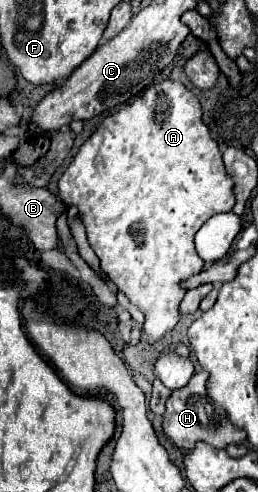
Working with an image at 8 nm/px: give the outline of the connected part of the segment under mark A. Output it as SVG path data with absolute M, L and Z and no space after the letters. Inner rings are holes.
M165 80L165 82L149 86L141 98L135 98L131 104L127 104L125 108L121 108L117 114L107 116L99 124L99 128L89 136L89 140L79 148L77 156L73 158L73 162L63 172L61 182L59 182L59 196L61 196L61 200L67 206L77 206L79 218L81 218L85 230L87 230L87 240L89 240L93 252L97 254L97 258L101 260L101 270L109 276L109 280L121 292L125 292L129 296L129 300L133 304L137 304L145 312L143 334L147 336L149 344L155 342L155 340L159 340L163 334L167 334L177 324L177 320L179 320L179 304L181 304L181 300L185 296L185 290L179 286L179 282L185 280L185 278L189 278L189 276L193 276L193 274L197 274L197 272L201 272L201 268L203 268L203 260L197 256L195 244L193 244L195 232L213 214L229 212L233 208L233 204L235 204L233 186L235 186L233 178L225 172L225 166L223 166L223 160L221 160L221 152L219 152L219 144L211 138L209 128L201 122L201 106L199 106L197 96L191 90L187 90L181 82L171 82L171 80Z

